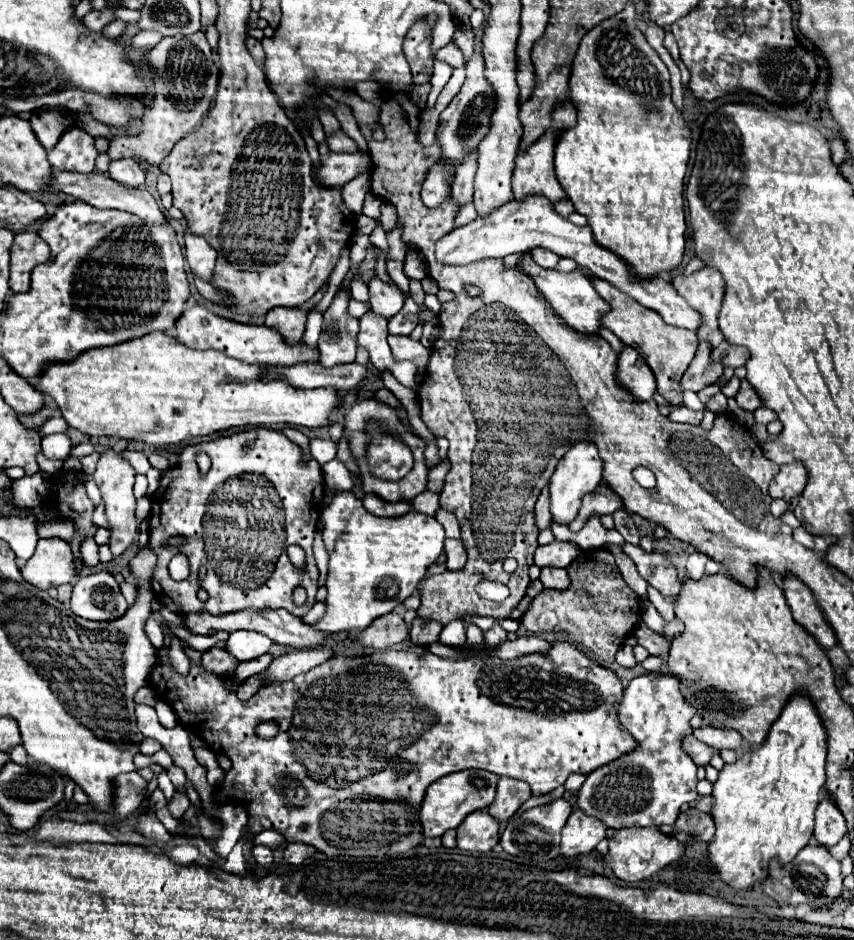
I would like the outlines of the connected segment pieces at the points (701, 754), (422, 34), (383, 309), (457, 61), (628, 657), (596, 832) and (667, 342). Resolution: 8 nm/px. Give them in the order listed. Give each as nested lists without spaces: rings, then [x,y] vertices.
[[[688,736],[688,740],[684,740],[684,750],[694,760],[696,766],[708,766],[710,758],[716,754],[714,748],[708,748],[708,744],[696,740],[694,736]]]
[[[424,18],[412,24],[404,38],[404,54],[412,68],[414,84],[424,84],[432,76],[432,28],[424,24]]]
[[[374,276],[368,282],[368,294],[370,294],[370,306],[376,314],[382,314],[386,318],[392,318],[394,314],[400,312],[400,308],[404,306],[404,296],[402,292],[394,286],[388,284],[384,280],[380,280],[378,276]]]
[[[450,42],[450,44],[448,44],[448,46],[444,46],[442,50],[438,50],[438,52],[436,52],[436,58],[440,58],[440,60],[448,62],[448,64],[450,64],[450,66],[454,66],[454,68],[464,66],[462,52],[456,48],[456,44],[454,44],[454,42]]]
[[[624,644],[618,654],[616,654],[616,662],[624,668],[634,668],[636,666],[636,660],[634,660],[634,652],[632,652],[632,646],[630,644]]]
[[[574,808],[562,830],[560,854],[564,858],[590,854],[604,838],[606,838],[606,826],[600,820],[590,818],[582,810]]]
[[[592,278],[592,284],[594,284],[596,292],[612,308],[602,318],[602,326],[608,328],[610,332],[614,332],[624,344],[636,348],[640,352],[640,356],[644,358],[644,362],[650,366],[650,370],[656,376],[656,390],[658,390],[658,394],[662,394],[670,406],[682,406],[684,402],[682,402],[680,380],[682,380],[686,368],[690,366],[690,362],[694,360],[694,354],[696,354],[696,348],[698,348],[696,332],[690,332],[690,330],[666,324],[658,312],[654,312],[650,308],[644,308],[632,296],[620,292],[618,288],[614,288],[612,284],[608,284],[604,280]]]

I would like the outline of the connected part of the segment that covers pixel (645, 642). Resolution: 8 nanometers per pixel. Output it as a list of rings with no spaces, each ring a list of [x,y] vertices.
[[[644,622],[638,624],[638,628],[634,630],[634,636],[638,640],[640,646],[644,646],[652,656],[662,656],[662,654],[668,654],[668,648],[670,648],[670,638],[664,638],[656,632],[652,632]]]

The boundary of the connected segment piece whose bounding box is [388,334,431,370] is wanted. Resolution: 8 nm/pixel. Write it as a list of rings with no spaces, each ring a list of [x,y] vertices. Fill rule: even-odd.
[[[388,336],[388,344],[392,348],[392,354],[396,360],[410,360],[418,366],[418,370],[424,370],[428,366],[431,350],[424,348],[420,342],[412,340],[410,336]]]

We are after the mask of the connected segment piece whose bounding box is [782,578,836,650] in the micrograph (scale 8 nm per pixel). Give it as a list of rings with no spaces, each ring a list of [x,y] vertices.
[[[786,578],[782,582],[784,588],[784,596],[786,596],[786,604],[792,610],[794,620],[816,638],[816,642],[822,644],[824,650],[830,650],[832,646],[836,646],[836,636],[832,632],[832,628],[828,628],[828,622],[824,620],[820,608],[814,602],[814,596],[808,588],[804,588],[804,584],[798,578]]]

